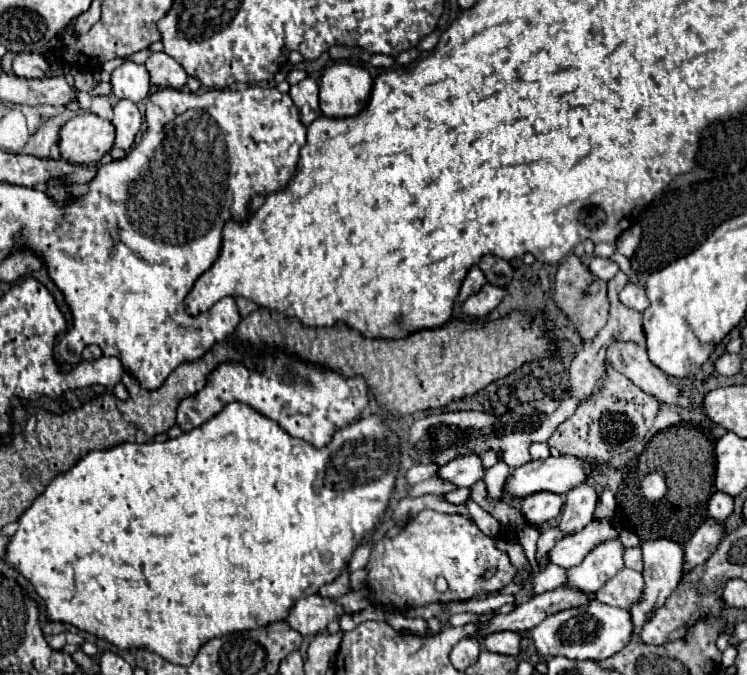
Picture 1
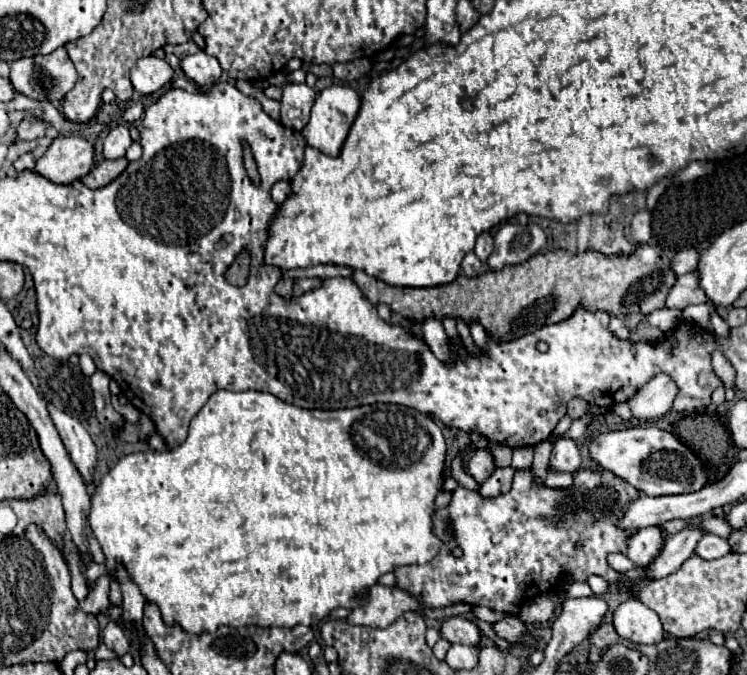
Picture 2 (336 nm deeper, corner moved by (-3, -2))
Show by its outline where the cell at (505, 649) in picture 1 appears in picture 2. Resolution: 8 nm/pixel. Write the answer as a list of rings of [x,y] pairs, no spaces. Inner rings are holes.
[[[451,617],[451,619],[447,619],[441,625],[441,637],[447,639],[449,643],[461,643],[461,645],[479,647],[483,633],[469,619],[465,619],[465,617]]]

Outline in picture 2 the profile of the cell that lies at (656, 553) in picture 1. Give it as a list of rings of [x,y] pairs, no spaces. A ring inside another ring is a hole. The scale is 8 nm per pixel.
[[[705,533],[705,535],[699,539],[699,543],[697,543],[693,555],[701,557],[701,559],[705,559],[705,561],[711,561],[711,559],[719,559],[719,557],[727,555],[729,551],[731,551],[731,549],[727,547],[727,541],[725,541],[723,537]]]

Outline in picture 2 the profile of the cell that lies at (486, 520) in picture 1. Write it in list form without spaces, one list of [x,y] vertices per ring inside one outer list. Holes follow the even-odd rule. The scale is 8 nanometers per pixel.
[[[477,449],[475,455],[467,463],[467,469],[469,469],[469,475],[477,483],[483,483],[495,471],[495,463],[493,463],[493,457],[489,455],[487,449]]]

